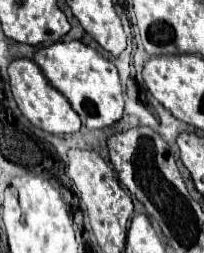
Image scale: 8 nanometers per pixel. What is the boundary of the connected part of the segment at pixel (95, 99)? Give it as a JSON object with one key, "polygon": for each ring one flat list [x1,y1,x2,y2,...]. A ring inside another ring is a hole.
{"polygon":[[60,40,38,48,34,54,34,62,40,66,48,82,68,98,86,128,106,128,122,118,124,98,118,70,94,48,86,46,80,40]]}

